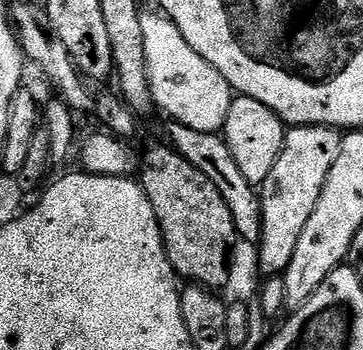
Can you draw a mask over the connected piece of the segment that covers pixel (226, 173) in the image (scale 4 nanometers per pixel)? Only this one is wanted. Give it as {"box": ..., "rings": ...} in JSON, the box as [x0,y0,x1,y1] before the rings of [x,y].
{"box":[164,122,263,246],"rings":[[[176,122],[166,123],[164,139],[175,149],[187,162],[195,166],[195,170],[203,170],[207,178],[214,184],[215,190],[223,202],[227,202],[227,210],[231,210],[233,225],[240,239],[245,239],[250,246],[256,245],[261,239],[263,230],[263,210],[261,209],[261,197],[258,189],[239,171],[239,165],[235,158],[231,158],[231,150],[227,146],[224,135],[203,130],[191,130],[189,124]]]}

